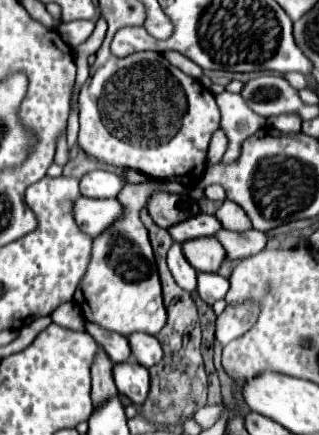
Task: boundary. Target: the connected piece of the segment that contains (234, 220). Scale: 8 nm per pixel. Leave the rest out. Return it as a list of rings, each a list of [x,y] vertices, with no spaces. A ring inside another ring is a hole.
[[[225,201],[225,203],[221,205],[221,209],[217,211],[215,217],[221,221],[223,229],[237,231],[237,233],[243,233],[243,231],[249,231],[249,229],[251,229],[251,221],[249,221],[249,217],[245,215],[245,211],[243,211],[239,205],[231,203],[231,201]]]

